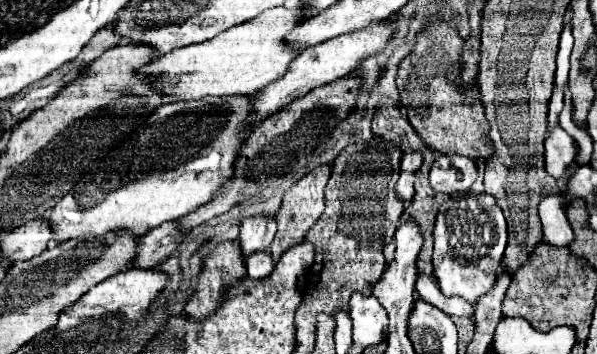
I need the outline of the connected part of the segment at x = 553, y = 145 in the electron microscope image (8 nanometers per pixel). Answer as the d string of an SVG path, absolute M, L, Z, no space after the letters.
M555 85L548 106L549 136L545 140L545 168L555 180L565 180L565 184L569 184L573 176L571 162L575 160L575 140L559 125L558 117L563 106L564 93Z

